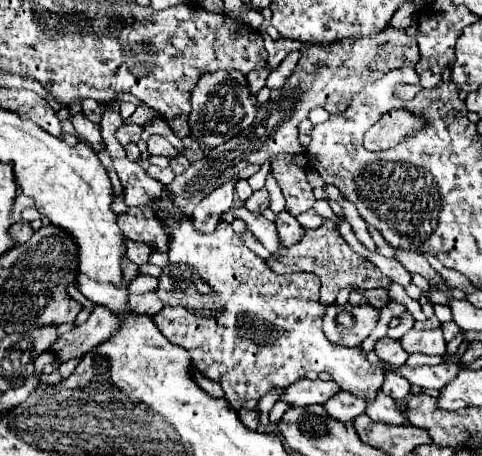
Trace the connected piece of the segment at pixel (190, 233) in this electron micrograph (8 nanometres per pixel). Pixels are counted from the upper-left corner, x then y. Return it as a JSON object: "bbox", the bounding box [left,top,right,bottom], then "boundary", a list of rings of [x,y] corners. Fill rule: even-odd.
{"bbox":[100,103,383,409],"boundary":[[[110,103],[106,105],[106,110],[100,122],[101,136],[105,143],[109,155],[113,158],[113,167],[121,179],[121,185],[125,189],[123,201],[129,207],[143,207],[149,203],[157,203],[157,217],[161,221],[163,231],[169,235],[169,263],[163,267],[163,273],[159,277],[159,287],[155,289],[157,297],[163,299],[163,309],[153,315],[153,321],[157,325],[157,329],[175,345],[181,345],[183,349],[189,351],[193,365],[205,373],[205,377],[209,379],[217,379],[221,381],[221,387],[225,391],[225,399],[231,403],[233,409],[255,409],[257,401],[273,387],[287,387],[299,379],[303,379],[303,375],[307,375],[309,371],[327,371],[333,377],[333,381],[361,397],[363,401],[373,401],[377,397],[377,391],[383,385],[383,369],[375,367],[367,361],[367,357],[363,353],[359,353],[359,349],[349,349],[349,347],[341,347],[341,345],[331,345],[321,329],[321,319],[325,309],[319,305],[319,289],[321,289],[321,281],[315,273],[293,273],[293,275],[277,275],[273,273],[267,263],[257,257],[253,251],[249,251],[237,237],[237,233],[233,231],[233,227],[225,221],[221,221],[213,233],[199,233],[193,225],[193,219],[187,217],[179,207],[175,207],[175,197],[171,197],[167,193],[167,189],[163,187],[161,181],[153,179],[147,175],[147,171],[139,165],[127,159],[124,147],[120,145],[115,137],[115,131],[124,123],[124,119],[120,115],[119,105]],[[195,275],[199,275],[199,279],[203,283],[215,281],[215,287],[211,287],[211,291],[207,295],[201,295],[199,291],[195,291]],[[239,329],[271,329],[271,331],[283,331],[283,335],[279,339],[271,339],[273,333],[239,333]]]}

